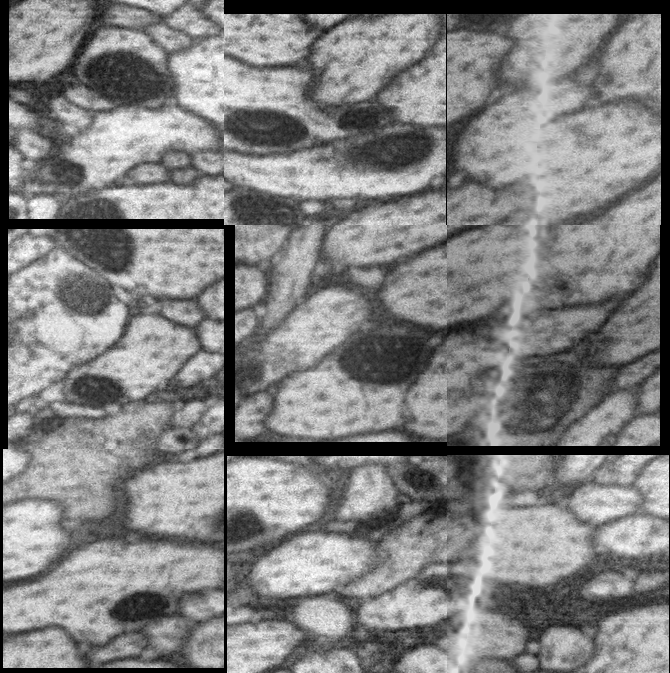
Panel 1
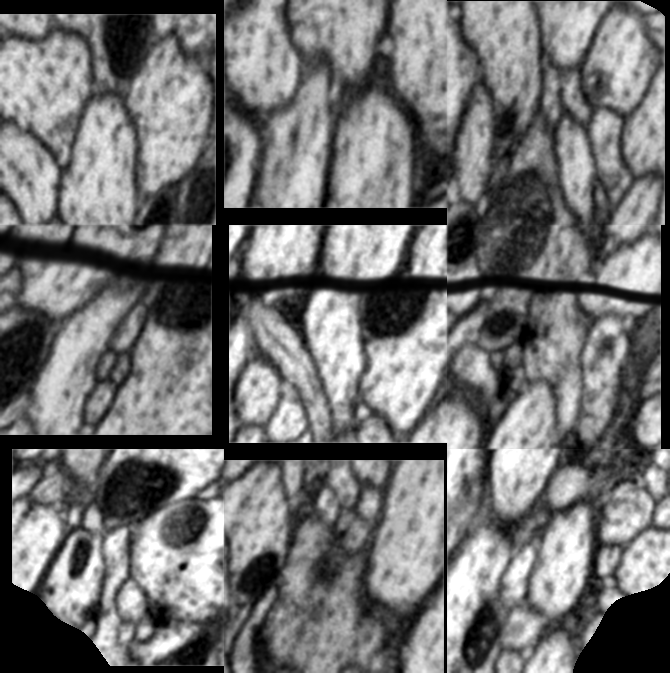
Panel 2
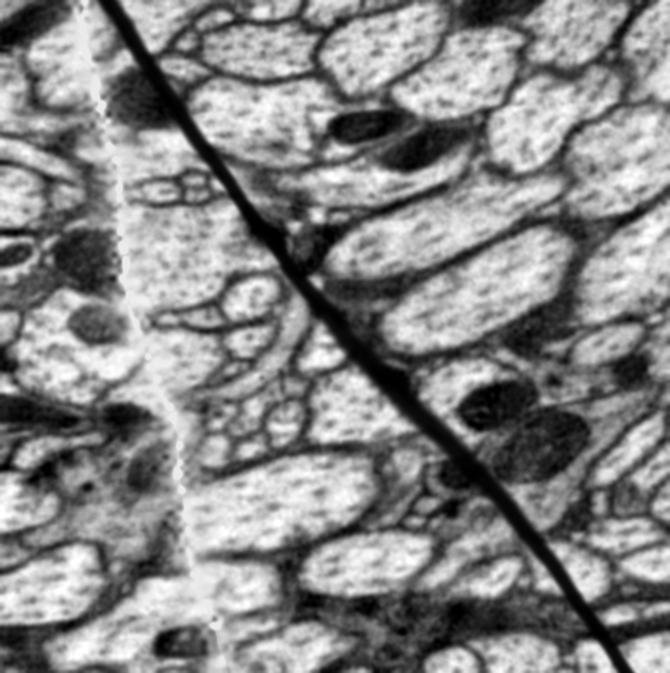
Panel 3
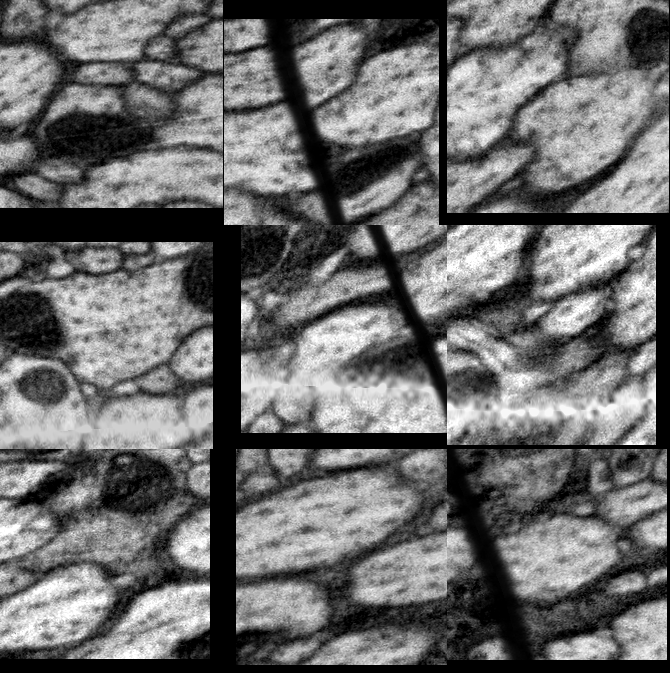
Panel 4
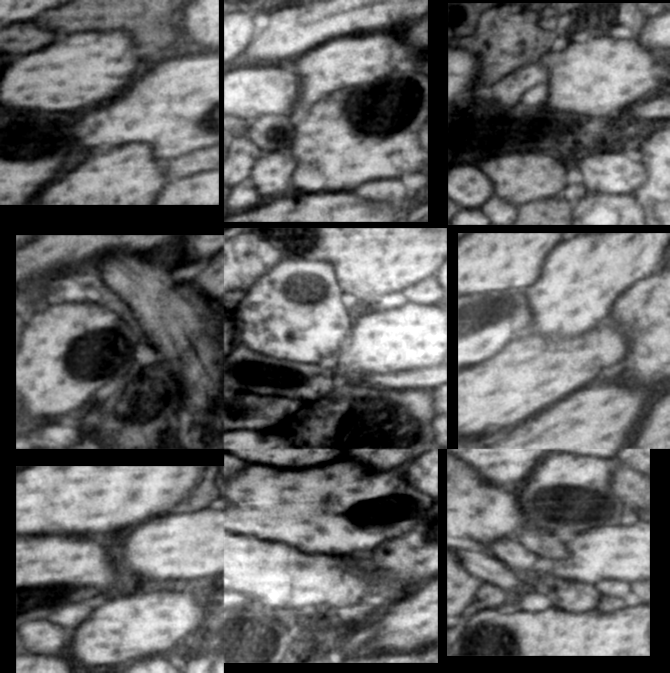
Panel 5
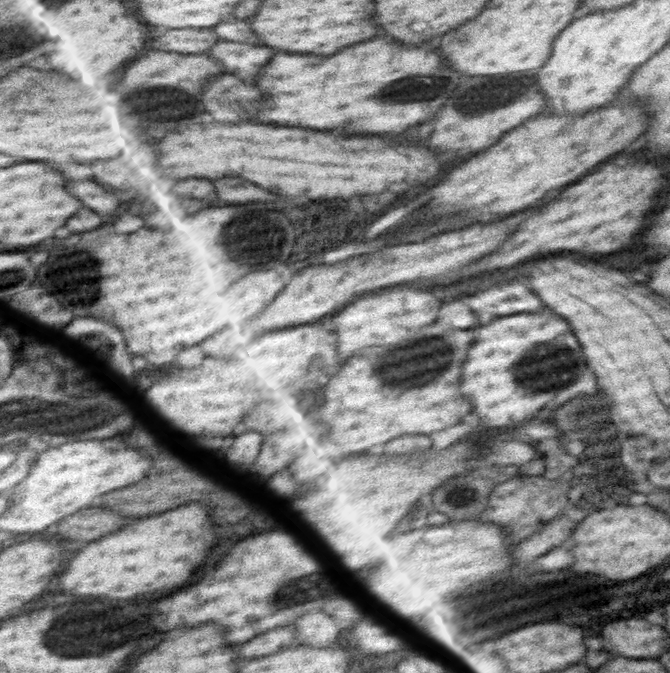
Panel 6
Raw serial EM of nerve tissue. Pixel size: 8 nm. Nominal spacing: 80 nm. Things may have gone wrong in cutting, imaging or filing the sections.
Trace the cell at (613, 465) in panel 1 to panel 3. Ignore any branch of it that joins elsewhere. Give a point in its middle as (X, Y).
(630, 498)

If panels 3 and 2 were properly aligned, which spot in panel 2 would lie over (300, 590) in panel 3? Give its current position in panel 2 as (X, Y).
(520, 504)

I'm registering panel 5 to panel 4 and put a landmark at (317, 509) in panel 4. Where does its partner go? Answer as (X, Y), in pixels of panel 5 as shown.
(92, 475)

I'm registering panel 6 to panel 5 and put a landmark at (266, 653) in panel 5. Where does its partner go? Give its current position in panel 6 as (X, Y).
(281, 247)

